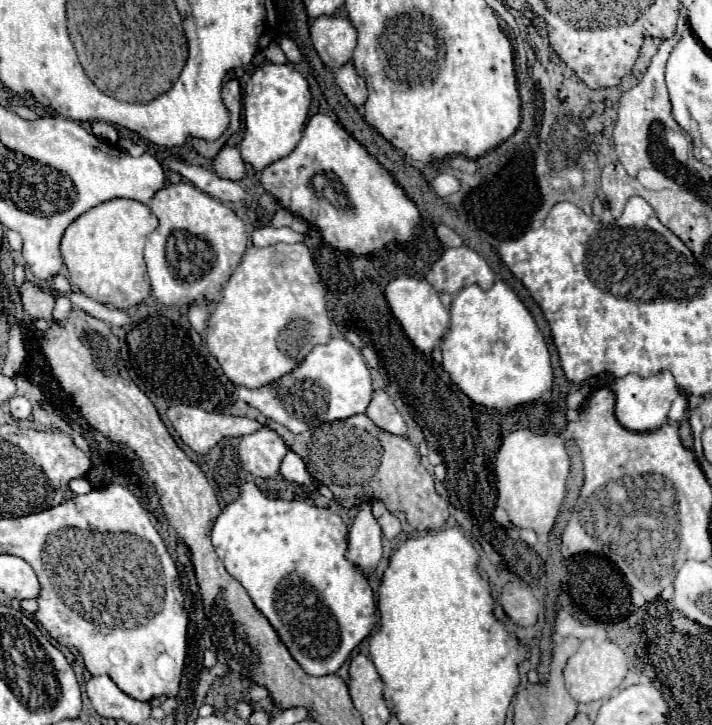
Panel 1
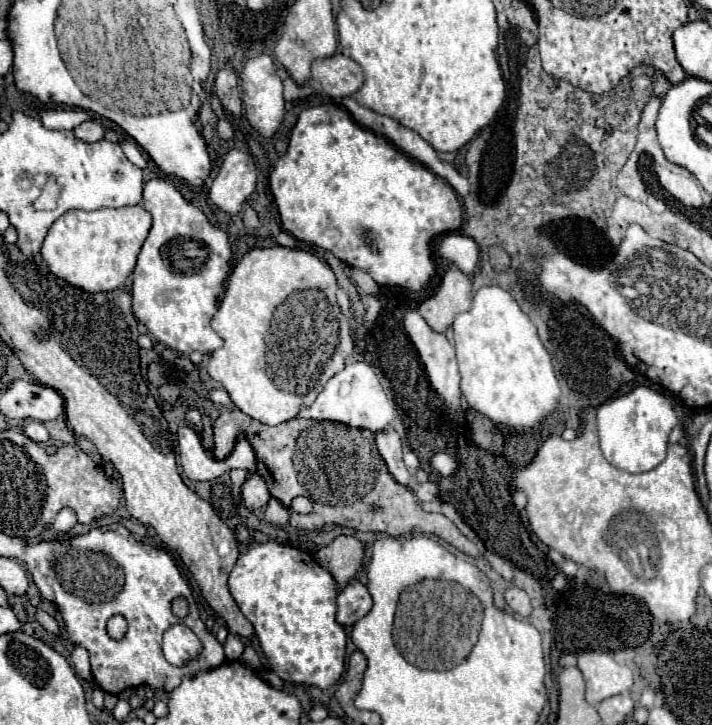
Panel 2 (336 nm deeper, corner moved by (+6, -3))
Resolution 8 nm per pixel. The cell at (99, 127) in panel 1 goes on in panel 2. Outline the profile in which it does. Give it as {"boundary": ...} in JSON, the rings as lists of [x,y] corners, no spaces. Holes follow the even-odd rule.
{"boundary":[[[40,110],[40,120],[50,130],[74,130],[90,116],[86,110]]]}

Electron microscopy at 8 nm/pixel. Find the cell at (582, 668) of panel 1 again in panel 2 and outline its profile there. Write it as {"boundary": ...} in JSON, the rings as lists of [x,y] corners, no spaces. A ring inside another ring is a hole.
{"boundary":[[[608,652],[578,654],[578,668],[586,680],[586,700],[590,704],[598,704],[610,696],[624,694],[634,684],[632,670],[618,664]]]}

